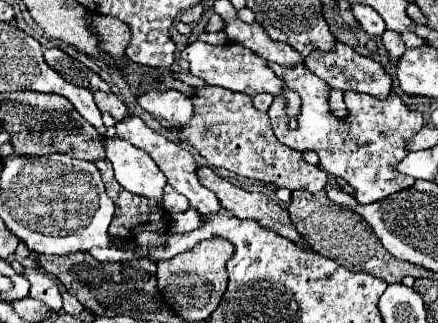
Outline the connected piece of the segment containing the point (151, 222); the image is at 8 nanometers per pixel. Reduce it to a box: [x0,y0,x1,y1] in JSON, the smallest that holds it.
[95,159,169,241]

